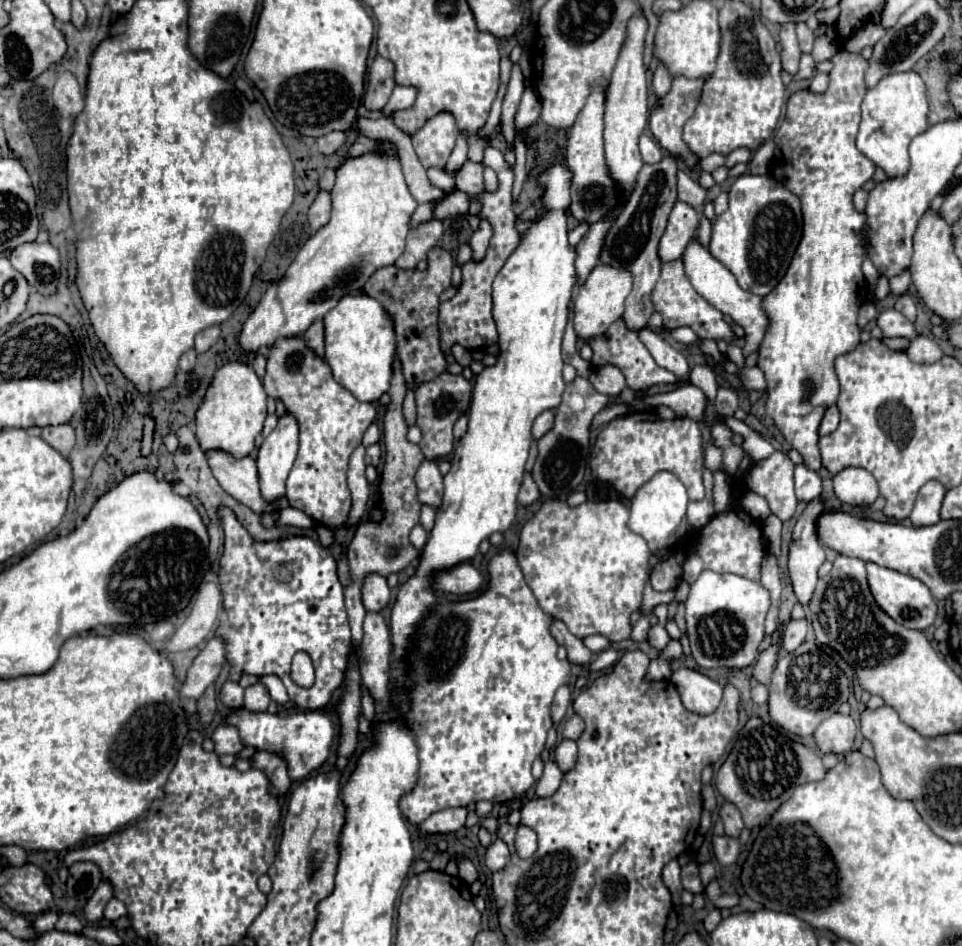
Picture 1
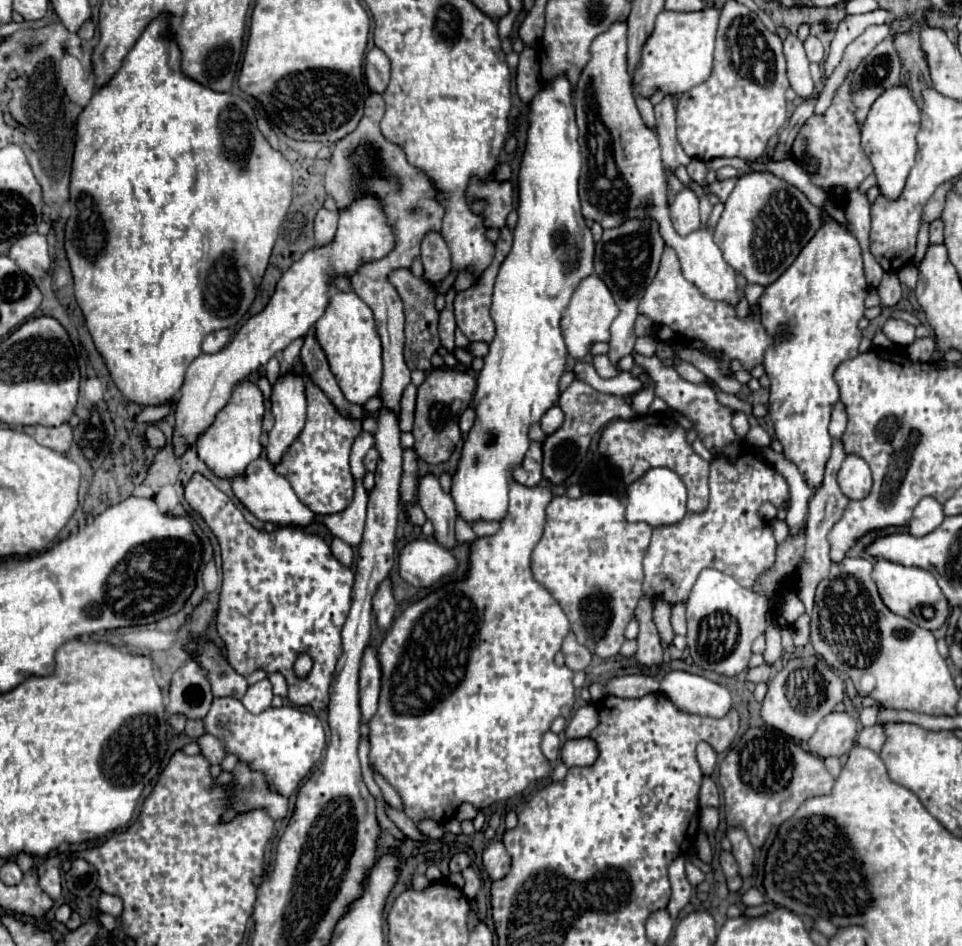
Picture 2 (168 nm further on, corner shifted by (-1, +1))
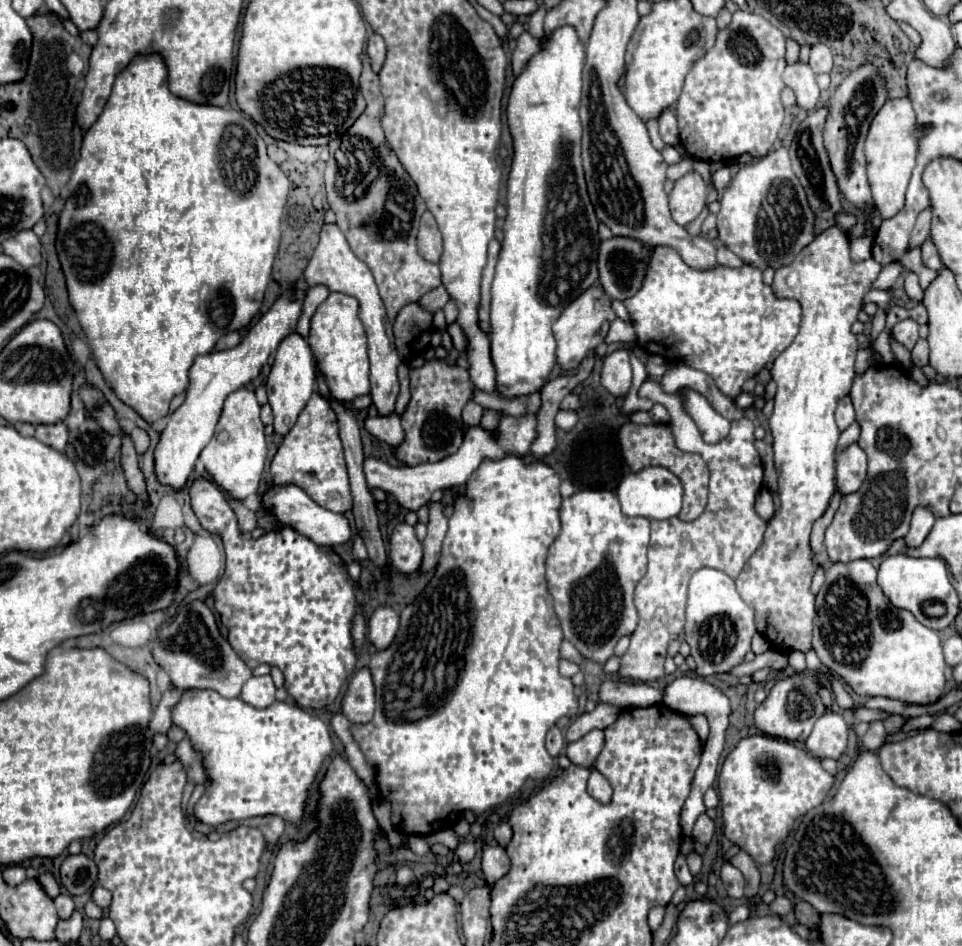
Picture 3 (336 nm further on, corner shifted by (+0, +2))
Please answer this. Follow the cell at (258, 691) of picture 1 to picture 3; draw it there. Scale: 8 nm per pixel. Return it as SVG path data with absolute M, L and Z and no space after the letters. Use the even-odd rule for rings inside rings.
M252 676L244 684L240 700L244 700L254 708L266 708L276 700L274 694L276 694L276 686L270 676Z

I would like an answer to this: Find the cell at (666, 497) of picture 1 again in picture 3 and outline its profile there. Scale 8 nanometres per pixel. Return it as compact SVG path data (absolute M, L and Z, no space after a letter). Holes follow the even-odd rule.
M648 466L640 472L630 472L622 478L620 486L616 488L622 512L626 516L644 516L648 520L666 520L678 516L682 508L682 484L680 480L662 466Z

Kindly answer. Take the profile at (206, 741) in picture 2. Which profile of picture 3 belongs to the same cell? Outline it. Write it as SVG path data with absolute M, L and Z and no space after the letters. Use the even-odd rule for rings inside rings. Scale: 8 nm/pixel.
M182 740L182 742L178 742L178 746L176 746L176 758L184 764L184 770L186 770L186 774L188 774L188 782L192 782L192 784L202 784L202 782L206 782L206 770L204 770L204 764L202 764L202 758L200 758L200 754L192 748L192 744L190 744L190 740Z

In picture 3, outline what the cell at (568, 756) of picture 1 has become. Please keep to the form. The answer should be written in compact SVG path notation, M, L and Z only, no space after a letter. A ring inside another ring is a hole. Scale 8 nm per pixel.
M592 730L584 738L568 744L566 754L574 764L580 766L592 766L596 756L600 754L600 748L604 746L604 732L602 730Z

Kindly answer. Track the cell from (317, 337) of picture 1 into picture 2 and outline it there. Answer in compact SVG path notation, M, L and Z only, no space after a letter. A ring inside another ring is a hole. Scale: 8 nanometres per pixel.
M309 333L305 337L305 343L301 347L301 361L303 361L311 381L325 391L325 395L337 405L337 409L341 409L341 413L345 413L349 417L363 417L363 407L353 405L343 397L335 377L329 371L327 357L325 357L325 353L323 353L323 349L321 349L321 345L313 333Z

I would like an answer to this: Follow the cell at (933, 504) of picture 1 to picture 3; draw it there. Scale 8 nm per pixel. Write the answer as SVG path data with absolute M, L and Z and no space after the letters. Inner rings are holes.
M924 506L916 508L916 512L912 516L912 526L910 526L910 530L908 530L906 538L904 538L906 540L906 546L908 548L920 546L924 542L924 538L928 536L928 532L932 530L934 520L936 518L934 518L934 514L928 508L924 508Z

